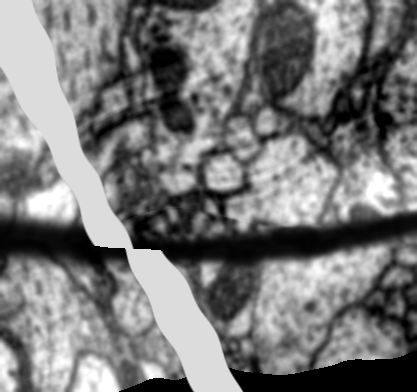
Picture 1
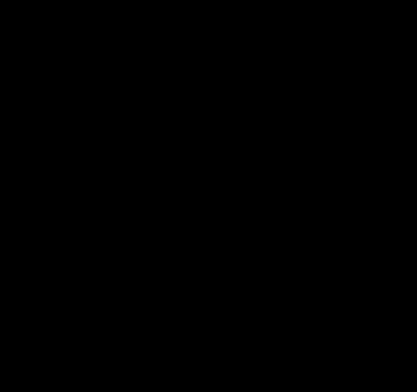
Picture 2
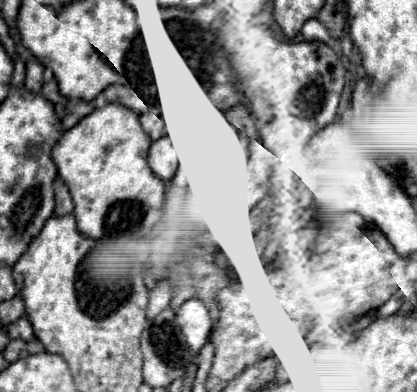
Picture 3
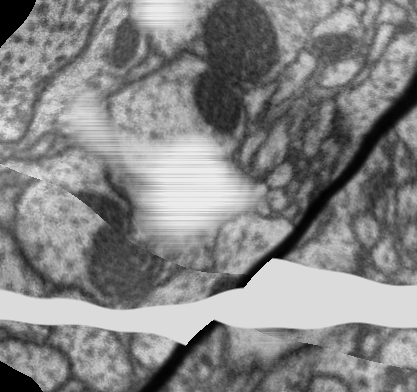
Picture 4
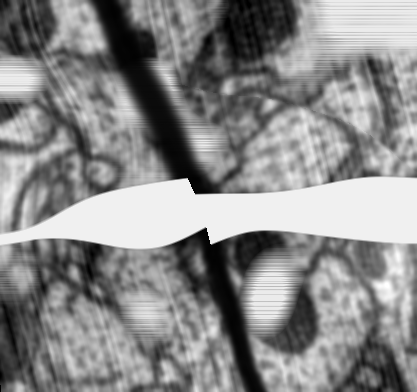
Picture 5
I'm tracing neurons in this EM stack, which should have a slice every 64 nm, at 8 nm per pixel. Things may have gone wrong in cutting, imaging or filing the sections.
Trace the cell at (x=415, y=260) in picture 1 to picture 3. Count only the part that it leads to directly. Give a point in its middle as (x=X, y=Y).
(x=8, y=311)

